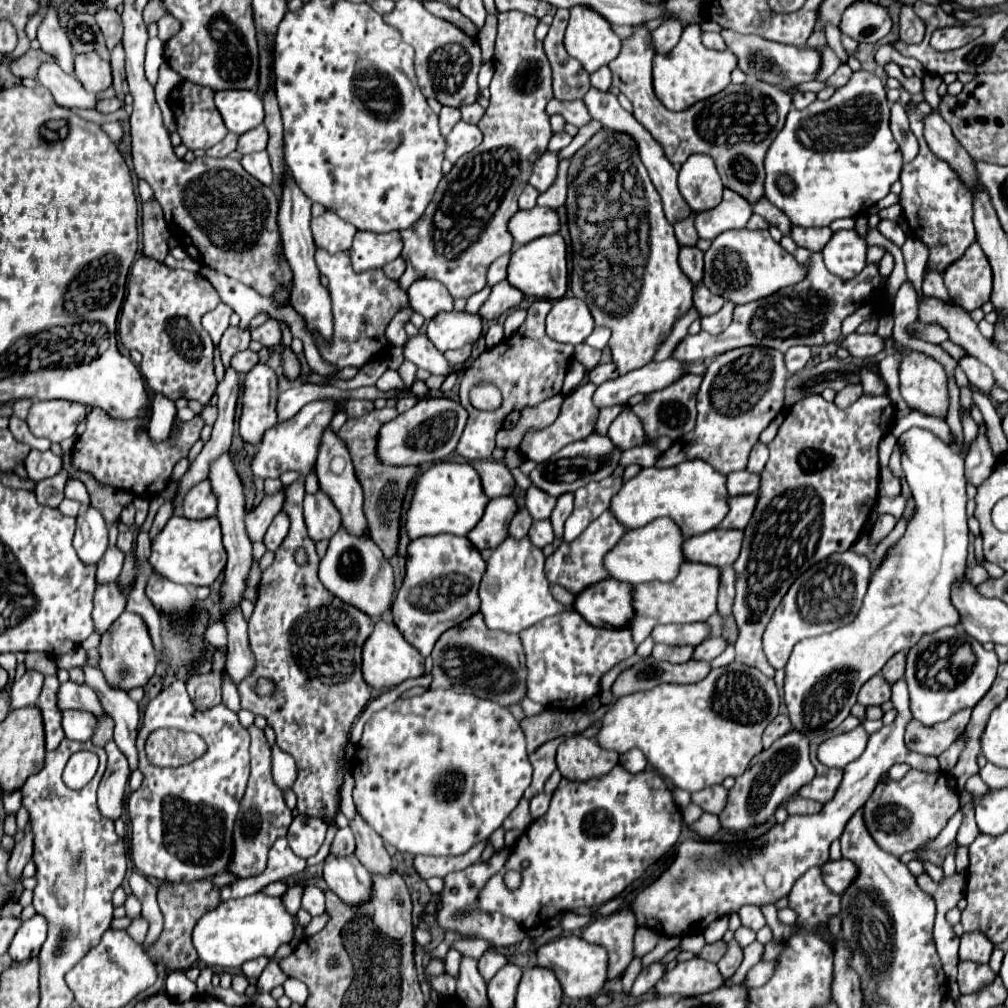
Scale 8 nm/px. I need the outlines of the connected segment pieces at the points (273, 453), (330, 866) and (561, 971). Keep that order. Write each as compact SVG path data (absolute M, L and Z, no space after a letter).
M313 401L307 403L295 417L267 429L251 461L253 479L263 479L263 481L277 479L285 471L299 471L303 477L309 475L315 467L321 433L331 423L333 413L335 413L335 401Z
M327 857L323 871L327 887L349 907L359 907L371 899L373 879L353 857Z
M561 935L559 939L545 943L539 947L539 951L535 951L535 965L547 967L557 975L565 997L583 999L601 991L607 973L607 951L599 945L587 943L577 935Z

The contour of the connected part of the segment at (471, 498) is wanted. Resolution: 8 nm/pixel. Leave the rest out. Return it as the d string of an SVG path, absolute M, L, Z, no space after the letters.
M435 463L417 479L411 507L407 511L407 533L411 539L439 533L467 535L483 517L489 497L483 491L481 477L471 463Z

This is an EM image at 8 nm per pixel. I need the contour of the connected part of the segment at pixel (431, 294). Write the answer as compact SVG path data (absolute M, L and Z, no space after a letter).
M433 279L415 281L409 287L407 295L409 295L411 309L421 313L427 321L431 317L435 317L437 311L451 311L453 309L453 297L445 289L445 285L441 285L439 281L433 281Z

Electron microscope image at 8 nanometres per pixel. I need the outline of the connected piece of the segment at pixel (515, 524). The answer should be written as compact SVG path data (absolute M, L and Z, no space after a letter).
M523 507L523 509L519 509L519 511L517 511L517 515L515 515L515 517L513 517L513 521L511 521L509 535L511 535L513 539L523 539L523 537L527 537L527 531L529 531L531 523L533 523L533 519L529 517L529 511L527 511L525 507Z

